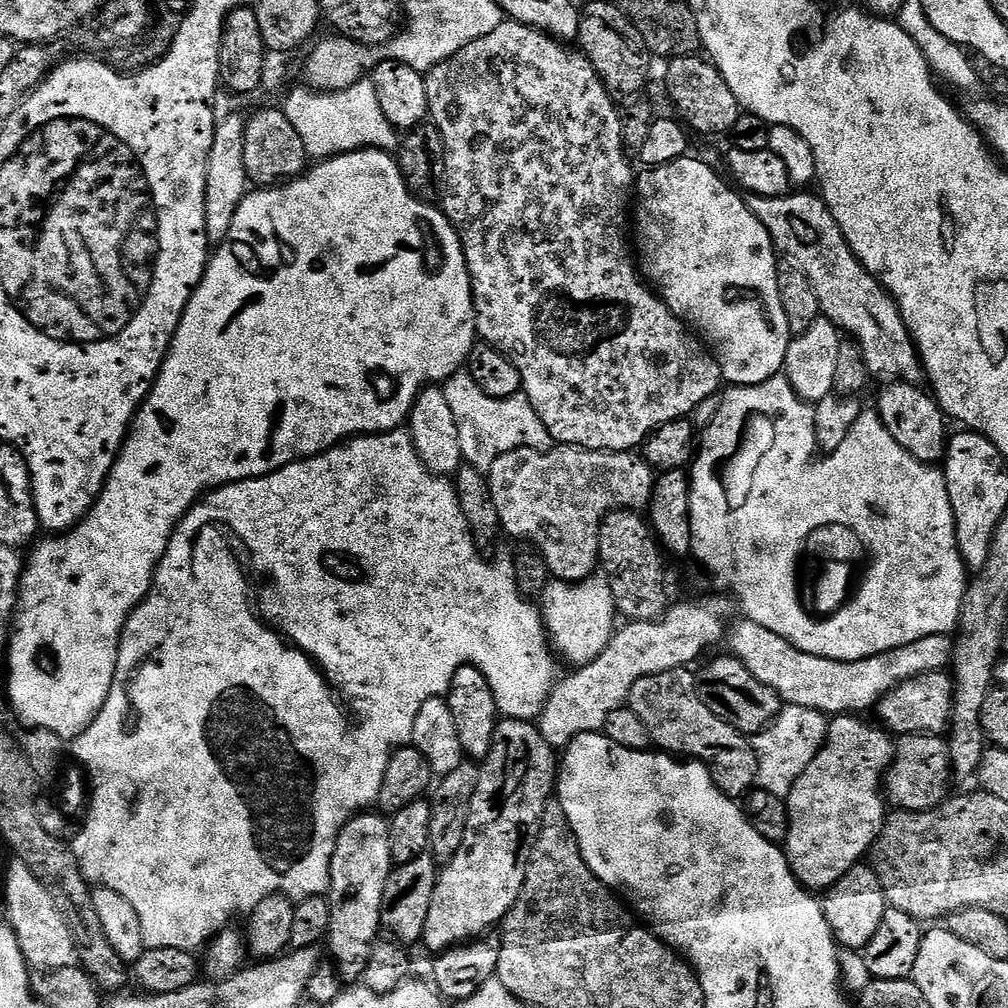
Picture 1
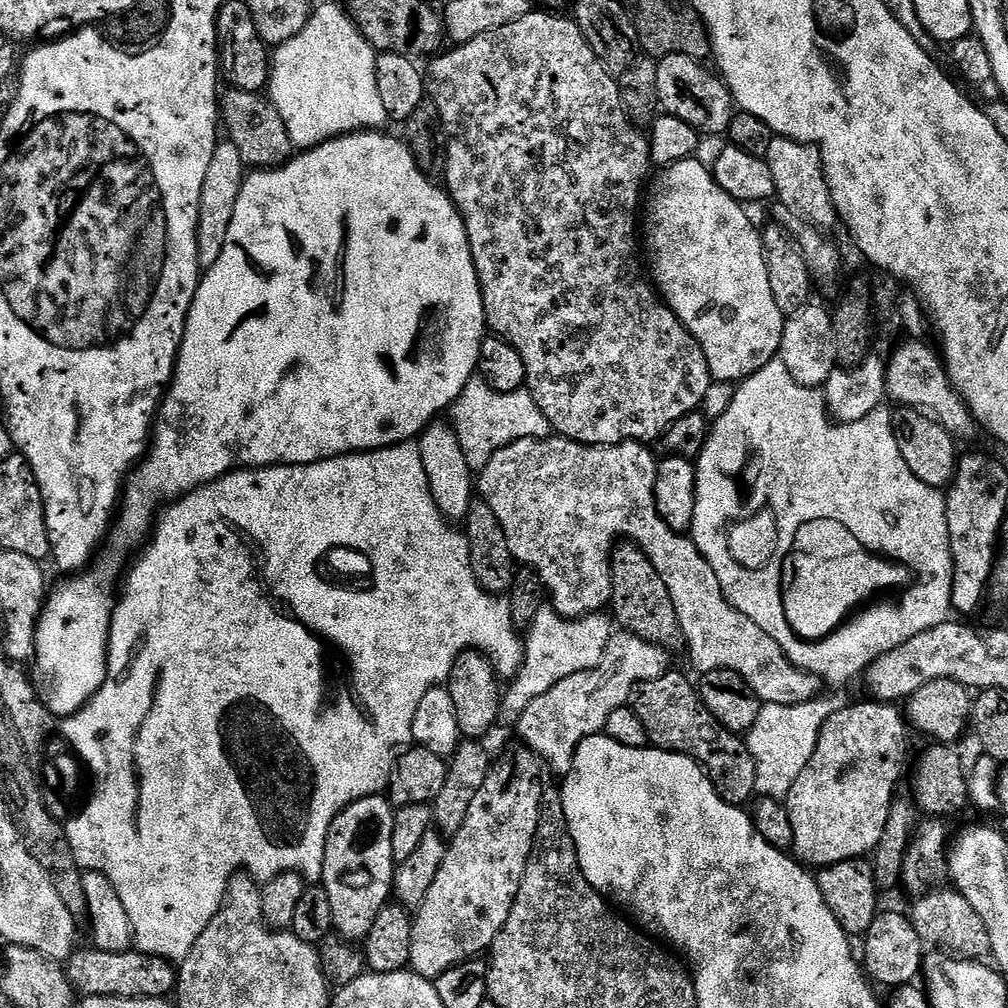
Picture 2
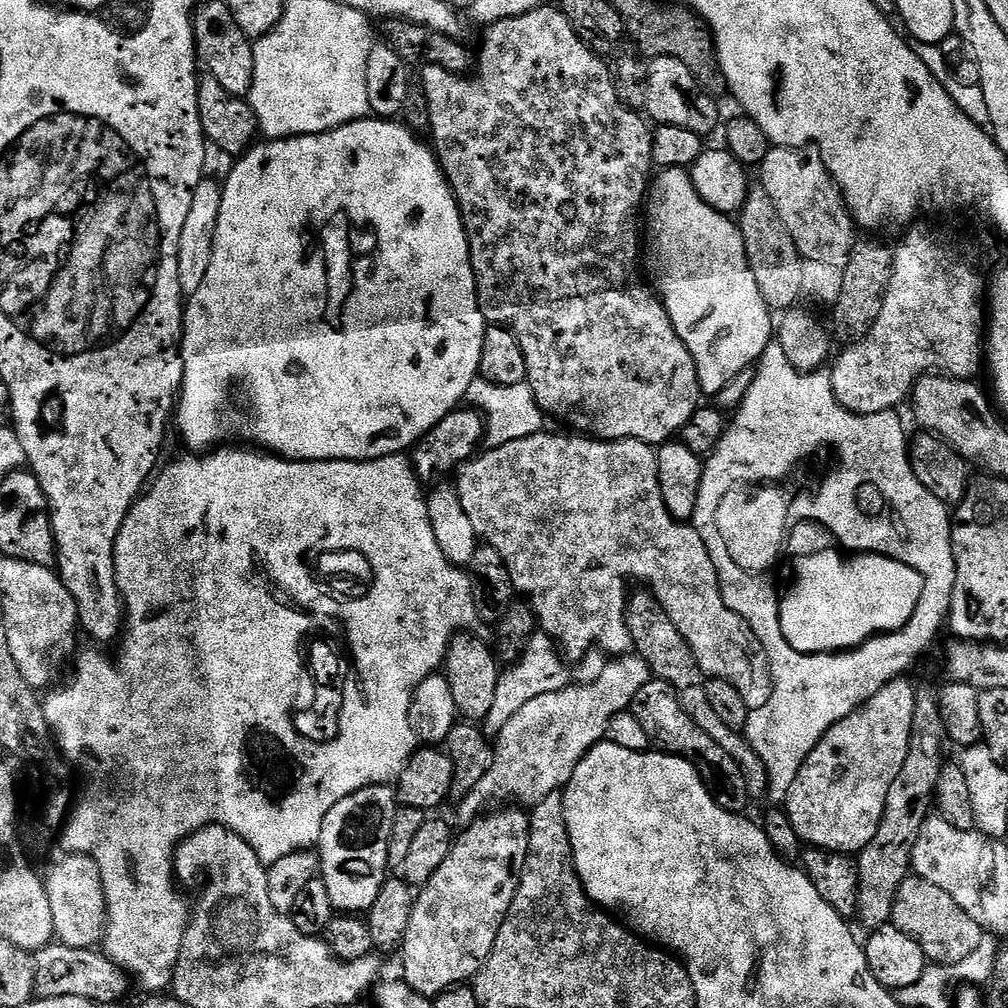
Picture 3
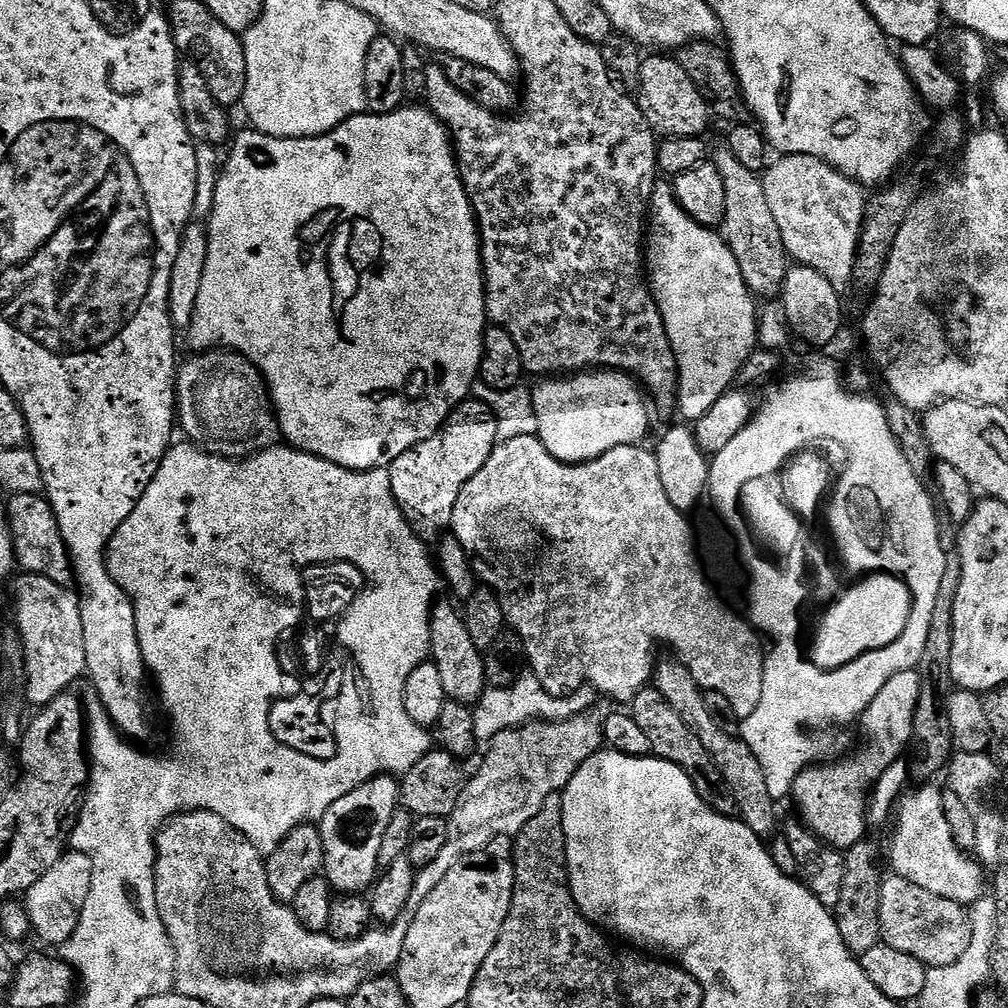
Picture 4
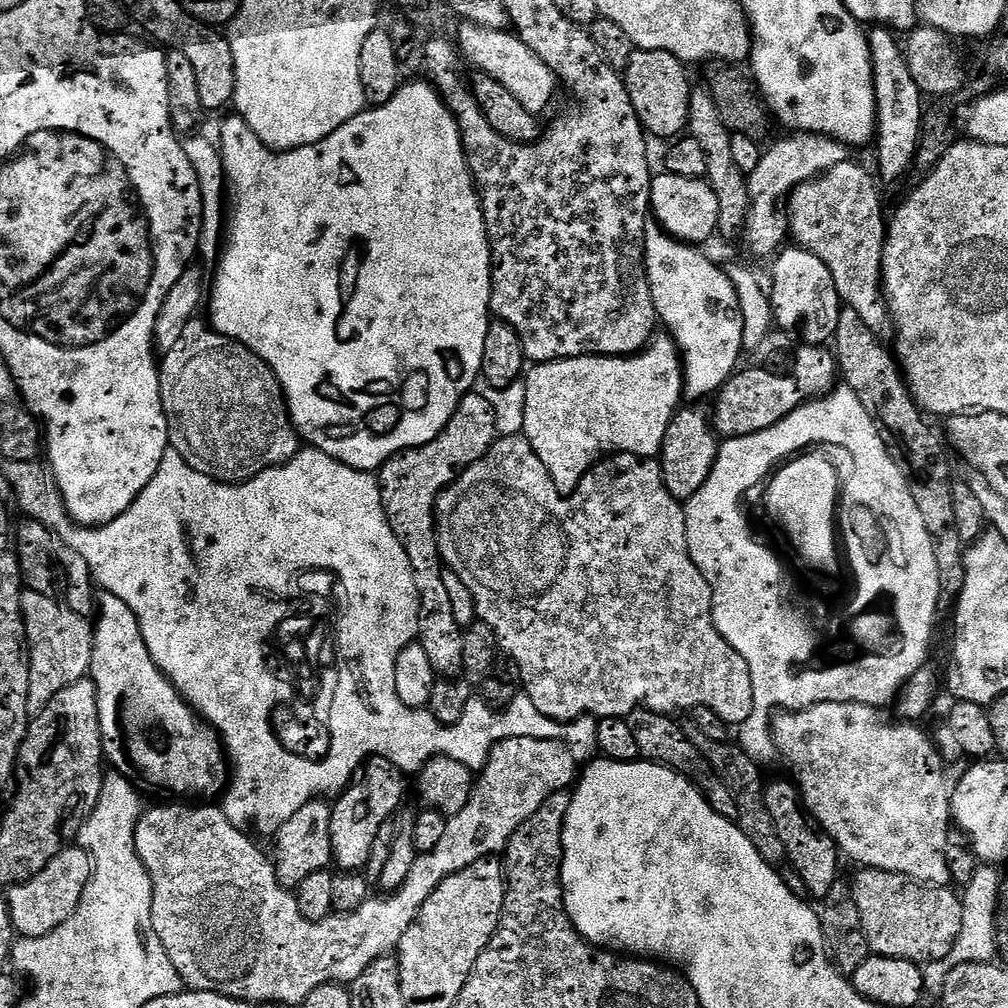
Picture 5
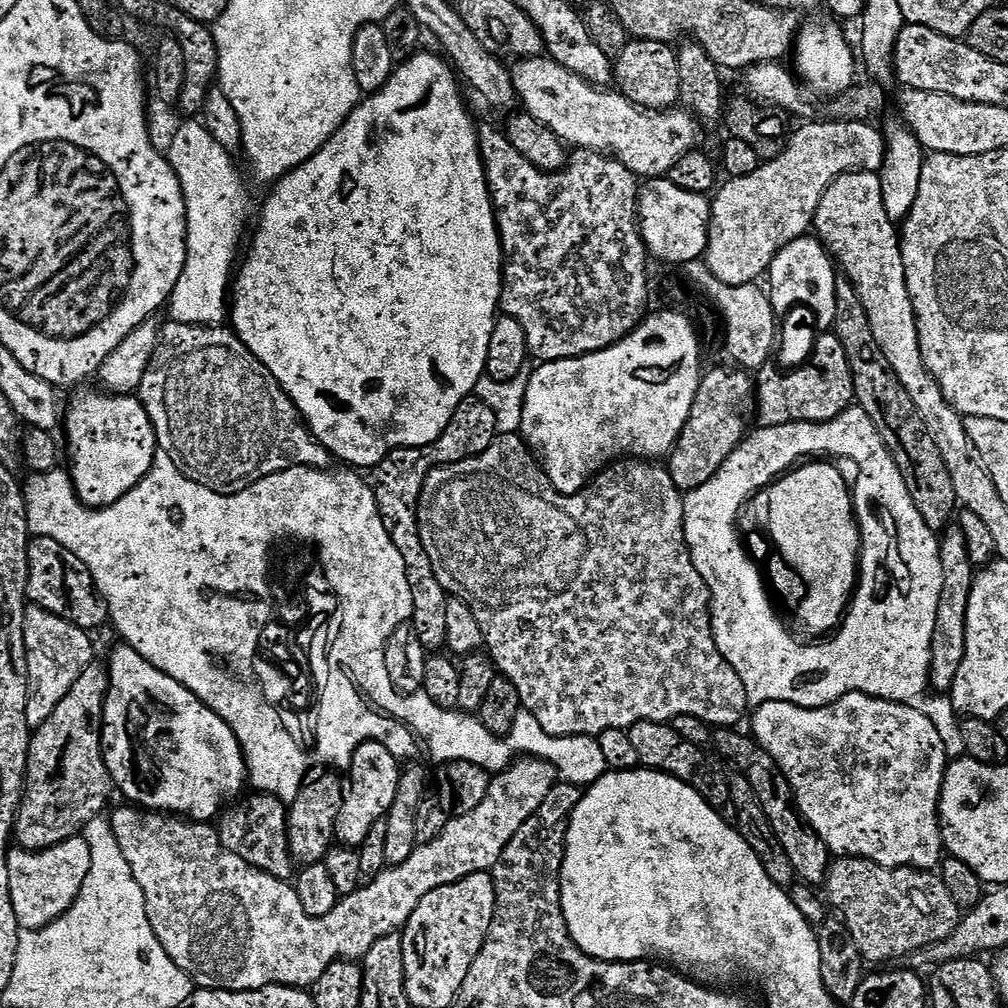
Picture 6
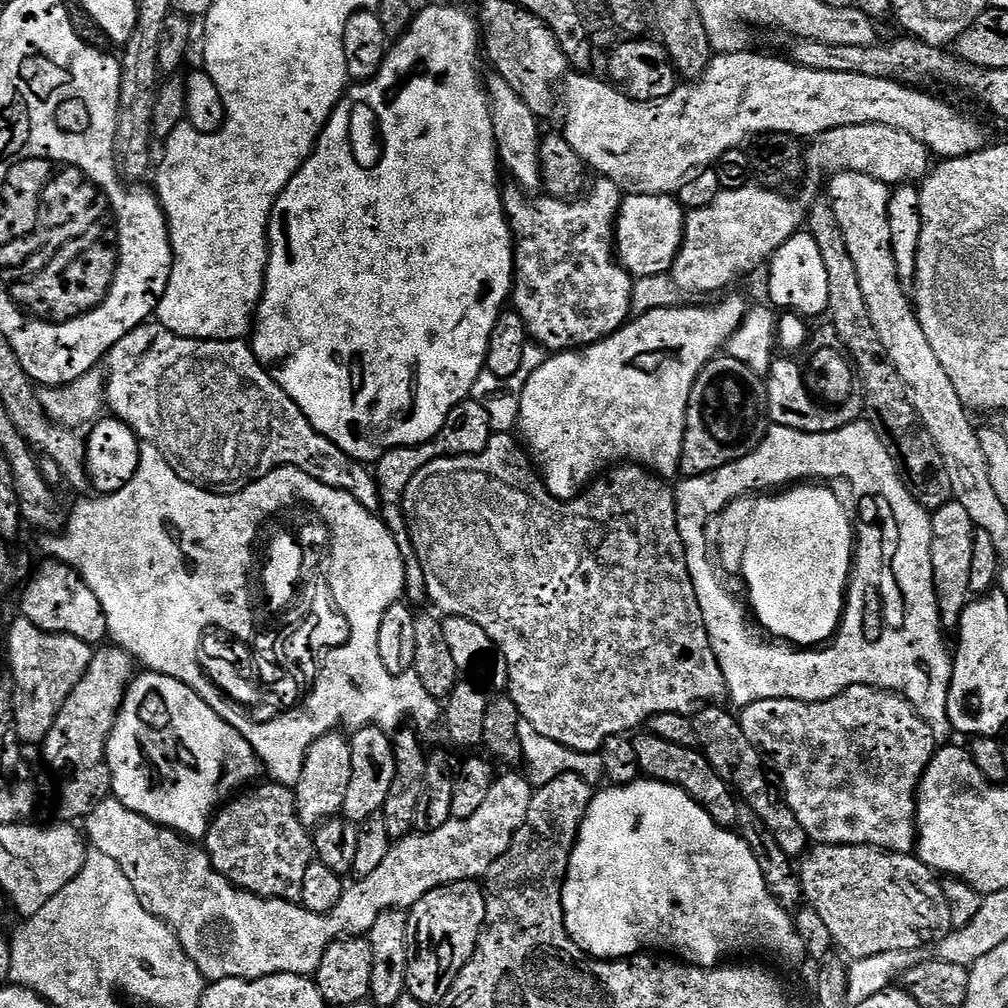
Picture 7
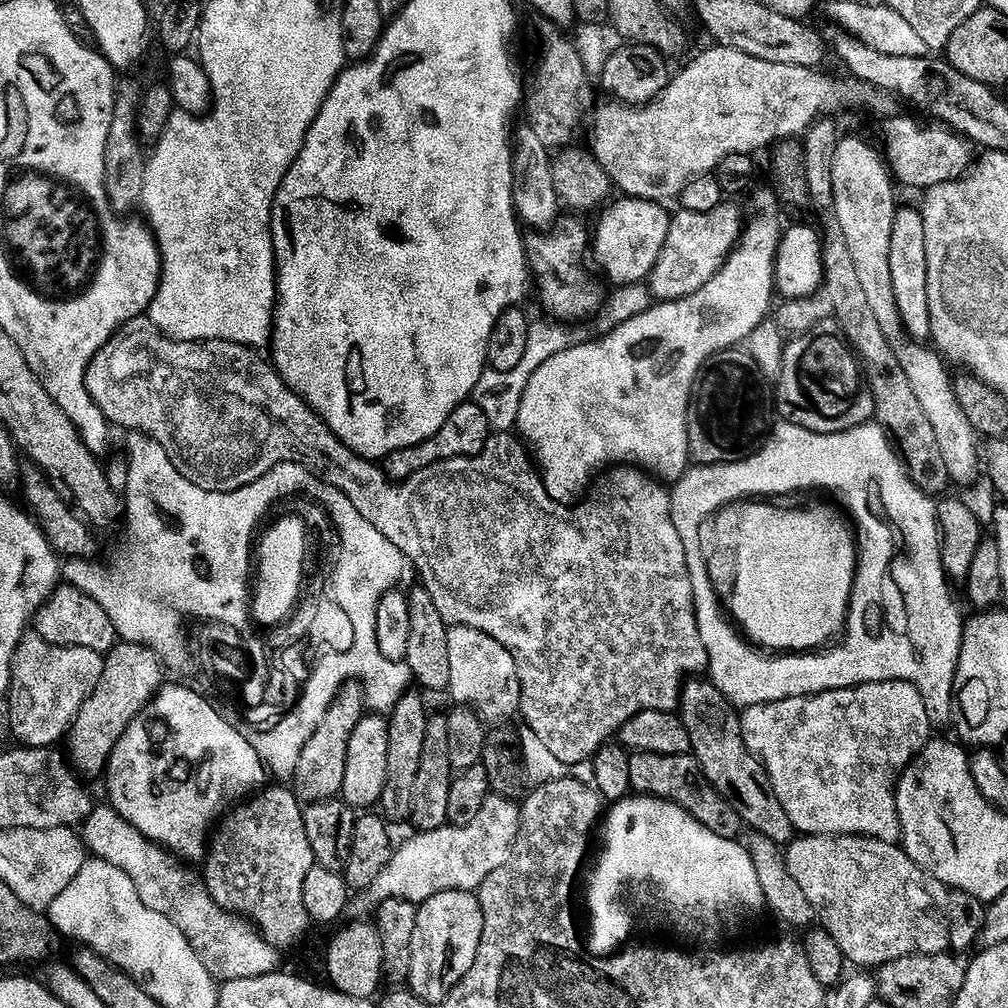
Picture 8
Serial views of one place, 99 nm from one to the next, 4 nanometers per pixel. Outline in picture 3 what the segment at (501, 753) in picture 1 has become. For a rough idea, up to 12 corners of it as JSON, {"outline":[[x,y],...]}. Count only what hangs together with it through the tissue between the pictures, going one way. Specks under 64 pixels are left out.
{"outline":[[504,806],[419,889],[402,979],[435,998],[490,958],[528,853]]}

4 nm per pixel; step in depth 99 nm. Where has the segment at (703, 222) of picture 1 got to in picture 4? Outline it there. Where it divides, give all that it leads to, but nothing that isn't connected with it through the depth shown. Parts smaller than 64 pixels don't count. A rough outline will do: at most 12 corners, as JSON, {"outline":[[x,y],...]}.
{"outline":[[657,182],[646,279],[694,422],[758,347],[738,258]]}

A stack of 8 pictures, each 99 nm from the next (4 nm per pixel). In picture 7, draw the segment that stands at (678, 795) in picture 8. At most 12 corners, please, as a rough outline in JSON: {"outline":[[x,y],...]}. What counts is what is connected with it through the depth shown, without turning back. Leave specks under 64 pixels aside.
{"outline":[[635,737],[640,771],[686,790],[721,828],[736,825],[733,789],[696,748]]}

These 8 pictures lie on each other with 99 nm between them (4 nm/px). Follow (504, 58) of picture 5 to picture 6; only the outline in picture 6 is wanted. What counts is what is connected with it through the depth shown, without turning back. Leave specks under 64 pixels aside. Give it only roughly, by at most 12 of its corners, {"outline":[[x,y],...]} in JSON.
{"outline":[[544,54],[510,68],[523,111],[573,149],[667,177],[697,151],[683,107],[640,108]]}

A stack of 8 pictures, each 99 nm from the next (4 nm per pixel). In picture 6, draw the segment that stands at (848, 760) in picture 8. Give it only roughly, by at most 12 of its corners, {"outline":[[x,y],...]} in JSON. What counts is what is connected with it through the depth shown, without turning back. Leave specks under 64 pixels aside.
{"outline":[[865,692],[751,735],[833,857],[939,869],[950,757]]}

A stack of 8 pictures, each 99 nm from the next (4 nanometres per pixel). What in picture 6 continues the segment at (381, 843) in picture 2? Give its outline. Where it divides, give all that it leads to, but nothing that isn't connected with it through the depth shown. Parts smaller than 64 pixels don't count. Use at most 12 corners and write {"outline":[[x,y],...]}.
{"outline":[[373,740],[346,769],[336,840],[359,849],[398,794],[401,761]]}

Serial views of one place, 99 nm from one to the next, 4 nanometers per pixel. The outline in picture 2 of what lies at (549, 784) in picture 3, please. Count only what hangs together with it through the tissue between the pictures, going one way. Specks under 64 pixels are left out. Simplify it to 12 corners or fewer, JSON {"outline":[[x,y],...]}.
{"outline":[[612,634],[598,666],[526,707],[523,747],[559,774],[586,738],[669,671],[665,649]]}

